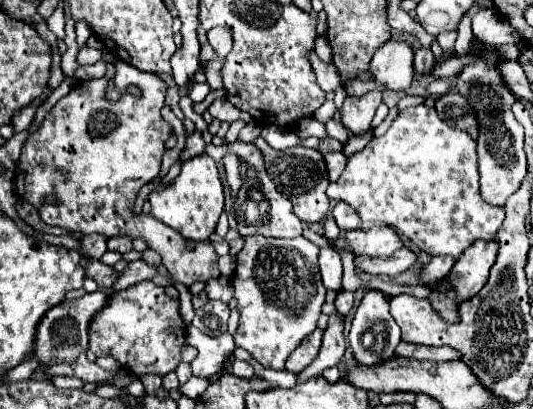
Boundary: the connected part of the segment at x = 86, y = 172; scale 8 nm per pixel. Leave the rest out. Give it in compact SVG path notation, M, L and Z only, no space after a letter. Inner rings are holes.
M118 61L116 63L116 75L114 75L114 87L120 91L118 101L108 101L106 99L106 89L108 81L106 77L100 79L88 79L76 83L76 87L62 97L52 111L46 115L42 125L38 127L36 133L32 133L20 153L20 161L16 167L16 195L22 201L28 201L34 205L42 217L44 223L62 227L72 233L100 233L104 237L132 237L132 239L144 239L150 249L160 253L162 263L170 271L170 277L174 283L182 283L190 287L194 281L208 281L220 275L218 271L218 253L214 251L214 245L210 241L204 243L188 243L182 235L176 235L172 227L164 225L155 219L150 213L134 213L134 197L138 191L150 183L152 179L158 177L160 165L162 165L162 155L164 155L164 143L172 135L170 125L162 119L160 109L164 107L164 95L168 85L152 75L144 73L130 63ZM136 83L142 89L142 97L130 95L126 89L128 85ZM48 195L56 197L56 205L46 205L44 199Z

